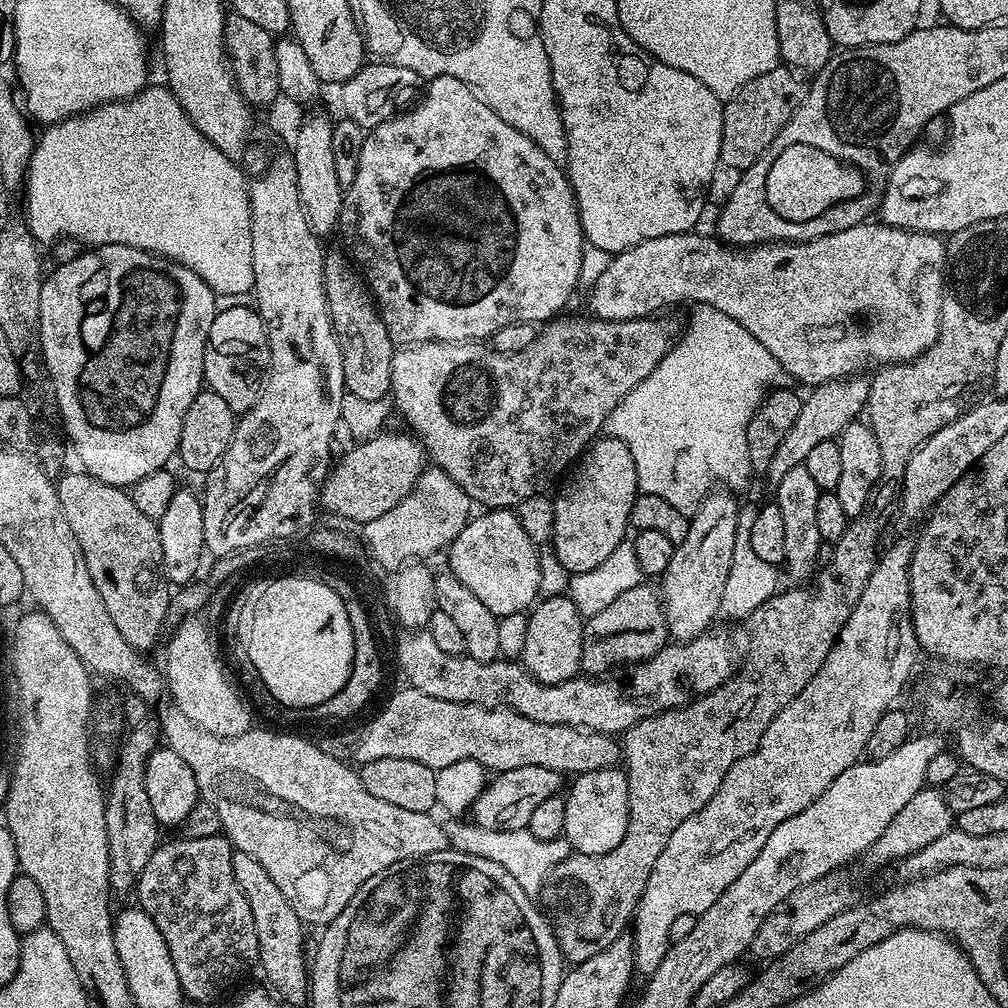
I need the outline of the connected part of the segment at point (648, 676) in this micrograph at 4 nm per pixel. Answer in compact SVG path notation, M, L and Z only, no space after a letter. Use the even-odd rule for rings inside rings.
M404 630L399 634L400 637L396 640L396 660L400 663L400 672L405 676L407 683L413 688L417 688L426 695L430 695L431 698L446 699L447 702L456 703L468 703L477 704L484 708L510 708L517 711L518 714L525 715L526 718L532 718L536 722L544 723L558 723L565 724L566 726L574 728L587 728L589 732L607 732L609 734L623 734L624 731L630 726L634 726L647 716L653 716L659 712L665 712L671 708L681 708L682 705L688 703L689 700L704 696L708 692L713 692L718 686L722 686L729 680L732 673L736 671L738 667L738 652L732 649L732 640L724 632L716 632L717 630L709 630L701 634L701 636L696 636L692 640L686 640L683 642L669 642L664 645L662 651L658 654L654 654L649 660L641 660L640 663L631 665L627 670L621 671L619 674L605 674L599 678L593 678L587 674L577 675L574 680L567 680L566 682L558 682L557 684L543 684L534 679L534 677L529 674L524 668L523 663L517 662L512 658L497 658L495 660L475 660L470 658L467 654L458 657L446 654L446 650L441 650L438 645L435 644L434 638L430 638L430 634L427 630Z

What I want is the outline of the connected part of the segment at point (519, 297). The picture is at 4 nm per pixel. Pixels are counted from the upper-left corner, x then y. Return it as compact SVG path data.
M434 76L427 81L427 84L423 89L423 92L425 91L424 97L409 112L402 113L403 111L401 111L399 114L394 114L386 122L382 122L377 128L371 129L365 135L364 141L362 142L362 154L358 154L358 172L354 174L354 182L352 185L345 191L344 205L340 211L340 222L338 225L339 235L344 235L344 240L348 243L349 248L347 248L347 251L354 261L355 267L358 269L361 277L370 285L374 303L382 318L382 322L386 326L386 330L390 334L393 345L407 346L409 344L425 344L431 340L475 341L477 338L488 338L484 336L494 335L499 328L504 328L507 324L524 324L527 320L547 322L553 319L561 311L559 308L571 298L576 284L579 285L581 283L582 254L586 247L584 231L580 225L580 209L576 207L576 193L572 191L572 186L568 182L565 169L557 161L550 159L533 140L526 138L526 134L514 130L514 126L510 126L510 122L502 122L502 118L498 118L498 114L494 114L494 110L490 110L490 106L486 106L486 102L466 82L462 82L453 76Z

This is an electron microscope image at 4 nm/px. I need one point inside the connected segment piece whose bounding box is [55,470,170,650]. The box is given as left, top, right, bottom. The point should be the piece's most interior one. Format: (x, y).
(122, 548)

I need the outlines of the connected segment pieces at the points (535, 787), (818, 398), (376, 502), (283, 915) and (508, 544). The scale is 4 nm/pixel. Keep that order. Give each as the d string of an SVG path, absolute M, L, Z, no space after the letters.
M521 766L493 775L485 783L482 794L472 803L471 819L478 827L486 830L527 829L530 814L534 814L534 806L539 806L541 802L546 802L546 798L557 795L561 791L560 780L561 773L543 766Z
M857 374L843 380L831 380L825 384L815 385L809 391L812 393L801 403L798 418L794 418L794 426L790 426L790 434L782 438L774 458L770 460L766 473L769 485L775 486L782 482L782 477L788 471L794 470L794 466L803 464L806 454L810 454L812 447L818 446L818 442L836 440L846 425L853 423L859 417L856 415L859 412L861 415L867 409L868 385L869 381L863 375Z
M381 431L379 434L357 443L341 458L340 461L331 465L330 471L324 477L320 485L319 503L324 504L336 516L341 516L344 520L353 520L357 526L363 526L371 519L378 518L394 506L398 506L406 497L411 495L416 487L420 476L426 469L426 453L423 446L415 436L404 432Z
M233 851L234 878L245 894L245 900L250 904L250 911L254 918L254 929L257 931L259 967L264 967L268 980L284 995L288 1004L307 1005L310 1000L310 968L304 964L304 931L305 925L294 914L294 906L278 890L274 878L262 870L259 862L254 862L250 854Z
M493 508L483 514L473 515L447 546L447 571L497 618L531 609L541 595L538 546L522 530L513 509Z

